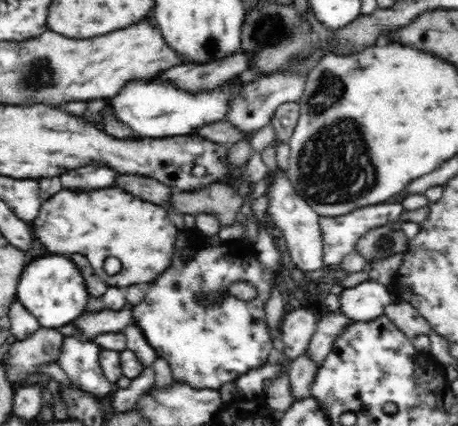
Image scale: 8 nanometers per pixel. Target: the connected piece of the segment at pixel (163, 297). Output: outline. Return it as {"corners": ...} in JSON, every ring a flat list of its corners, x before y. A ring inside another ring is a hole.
{"corners":[[198,229,180,231,177,234,177,242,174,243,170,267,166,268,162,275,157,275,154,281,146,283,146,291,142,291,142,299,138,299,138,303,128,303,132,323,142,331,144,338,158,354,158,358,166,360,174,379,196,390,218,390,222,385,236,381,251,369,268,365,267,360,273,351,273,339,264,308,270,299,272,289,278,287,280,275,276,270,266,269,257,260,252,244,244,242,243,239,235,244,238,249,236,259,234,251,230,251,233,243,227,242,226,239,218,243,218,239,211,239],[182,249,195,249,195,256,185,264,180,260],[238,279,243,279,256,287,256,299,244,302,229,292,229,285]]}

